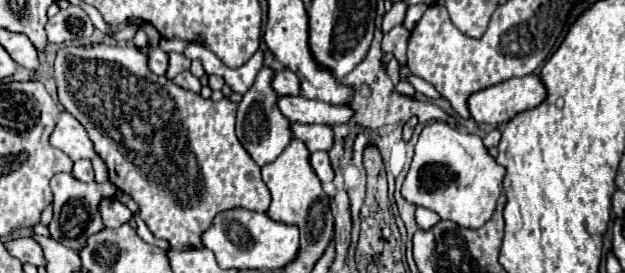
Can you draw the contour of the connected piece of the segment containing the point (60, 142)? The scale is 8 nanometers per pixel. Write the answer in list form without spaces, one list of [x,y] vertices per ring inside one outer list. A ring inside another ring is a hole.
[[[61,111],[57,127],[51,133],[51,145],[67,153],[73,161],[95,157],[95,149],[85,127],[67,111]]]

